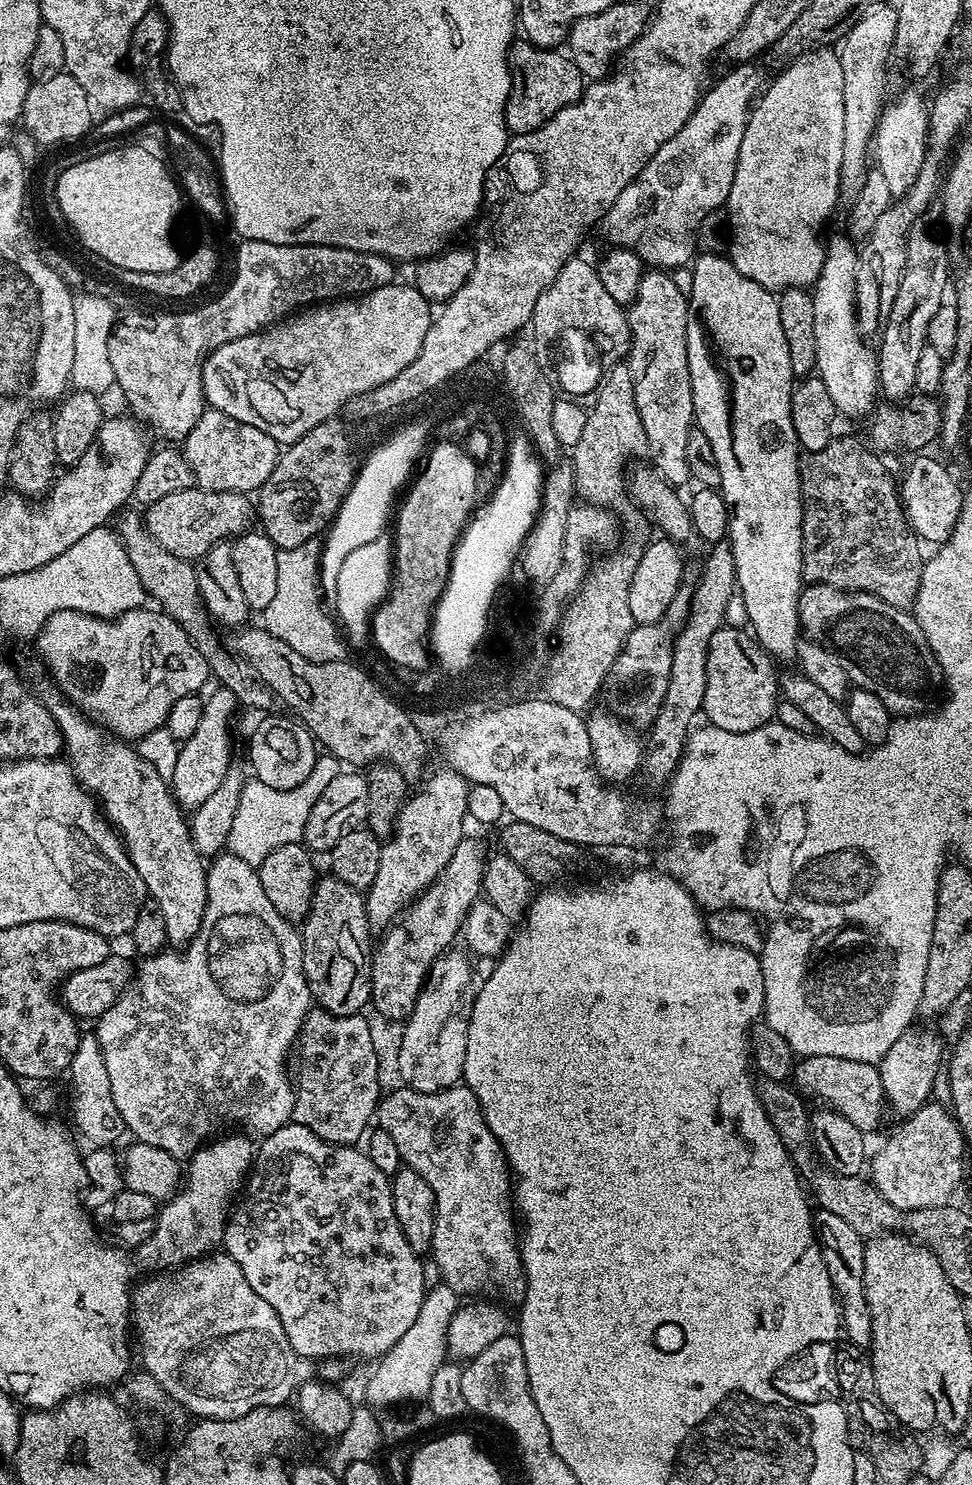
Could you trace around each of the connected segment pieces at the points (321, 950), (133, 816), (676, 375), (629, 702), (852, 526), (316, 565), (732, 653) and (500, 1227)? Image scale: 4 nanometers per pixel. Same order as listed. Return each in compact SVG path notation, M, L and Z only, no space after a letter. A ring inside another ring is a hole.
M331 874L325 876L325 880L324 877L317 879L310 910L302 921L302 966L315 1007L324 1008L335 1016L354 1016L363 1013L363 1008L367 1009L372 999L372 962L368 948L370 929L364 916L364 896L361 889L351 888Z
M60 703L64 704L51 705L50 711L64 739L62 752L66 757L66 763L75 774L77 782L87 792L91 792L102 805L108 823L116 829L120 839L123 840L124 849L128 851L134 870L138 870L148 896L158 902L158 910L162 910L162 919L166 921L168 944L173 949L183 949L201 932L202 918L206 914L208 901L206 860L192 842L189 821L176 803L169 783L159 776L154 766L139 756L131 743L114 738L111 732L89 720L71 703Z
M648 270L640 280L637 296L627 309L632 343L628 345L626 363L634 374L634 402L646 430L647 455L669 484L689 483L686 442L694 431L694 390L690 386L687 365L686 326L690 300L664 270Z
M688 582L681 583L678 594L674 594L674 602L670 602L670 606L662 619L653 624L635 625L632 633L626 638L612 671L608 673L607 687L610 686L614 691L620 692L621 710L619 709L619 711L637 729L647 730L651 728L654 718L662 706L662 698L666 698L666 686L670 682L672 645L676 642L676 633L688 621L693 589L691 583L689 585Z
M837 435L830 442L830 446L826 446L826 450L804 452L803 455L801 455L800 497L802 498L802 574L804 575L804 580L807 581L808 584L829 584L835 588L847 588L850 592L869 592L878 598L882 598L882 602L886 602L890 606L908 610L916 603L918 586L920 585L922 570L924 569L925 557L923 555L920 556L922 541L920 537L912 531L907 518L904 516L897 481L892 481L892 476L888 473L887 466L884 465L879 458L881 459L871 447L865 446L865 448L863 448L854 437L840 435Z
M314 539L302 542L302 546L294 546L278 551L278 591L274 594L270 606L266 606L266 610L262 614L262 627L270 634L274 634L274 638L282 638L282 642L286 642L286 646L290 646L290 650L294 650L294 654L302 654L302 658L319 664L343 660L346 656L346 653L344 653L344 648L346 649L345 637L342 635L337 621L324 608L321 595L321 547L321 541Z
M731 626L719 628L714 638L710 638L706 654L706 694L702 716L707 723L727 732L749 732L760 728L769 723L776 712L778 672L772 669L774 661L745 629L744 632ZM756 680L760 683L756 692L760 701L751 704Z
M407 1086L399 1087L394 1089L389 1096L387 1093L377 1104L374 1120L379 1131L390 1134L390 1138L394 1138L394 1146L397 1147L401 1161L407 1167L418 1170L418 1174L422 1174L422 1178L426 1178L426 1182L430 1182L430 1190L434 1190L436 1221L434 1222L434 1238L432 1239L430 1256L436 1259L436 1268L440 1271L439 1279L450 1285L461 1297L483 1298L485 1301L499 1302L504 1306L509 1306L508 1304L519 1306L524 1300L524 1263L520 1260L518 1220L514 1215L514 1180L510 1175L507 1155L500 1149L498 1138L494 1138L490 1126L486 1126L478 1098L474 1098L474 1094L466 1086L447 1088L441 1092L419 1092Z

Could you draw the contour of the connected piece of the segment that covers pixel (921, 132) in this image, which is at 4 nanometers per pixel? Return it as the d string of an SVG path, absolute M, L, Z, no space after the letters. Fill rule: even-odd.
M904 92L880 113L874 137L874 168L882 174L882 178L886 178L887 187L894 198L904 196L906 190L914 186L918 170L922 170L922 162L928 149L929 111L930 104L926 96L924 100L920 92Z

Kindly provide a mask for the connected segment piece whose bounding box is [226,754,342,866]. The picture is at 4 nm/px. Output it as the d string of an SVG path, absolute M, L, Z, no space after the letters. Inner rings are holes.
M317 755L314 770L298 786L290 790L274 790L274 786L266 786L266 782L255 778L245 779L242 794L238 798L238 810L234 810L234 822L230 825L227 851L253 866L258 866L278 846L299 844L303 841L306 830L306 818L310 818L310 810L314 810L314 802L338 778L342 765L335 756Z

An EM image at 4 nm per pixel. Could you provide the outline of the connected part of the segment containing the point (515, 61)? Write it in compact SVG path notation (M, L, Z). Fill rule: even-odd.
M520 38L508 49L508 73L512 76L510 94L506 98L506 126L512 136L538 130L558 110L570 106L584 95L586 78L574 66L572 57L554 48L539 48Z

